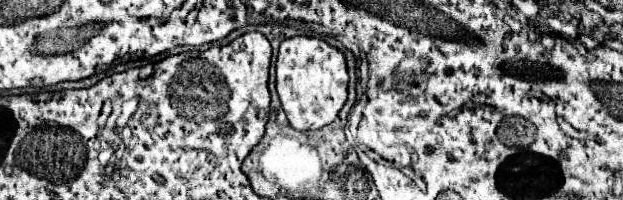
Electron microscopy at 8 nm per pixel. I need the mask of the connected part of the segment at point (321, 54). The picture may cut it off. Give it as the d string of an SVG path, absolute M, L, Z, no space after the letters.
M297 35L281 43L277 55L277 93L293 129L309 131L333 123L347 101L347 87L349 73L341 49L307 35Z

